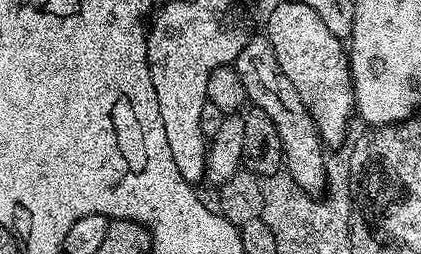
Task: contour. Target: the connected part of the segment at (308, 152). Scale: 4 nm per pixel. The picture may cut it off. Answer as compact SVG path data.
M252 35L233 64L237 75L241 75L241 83L245 83L248 102L254 105L255 101L254 108L273 119L281 135L286 176L291 177L293 183L297 183L297 187L301 187L306 193L322 194L329 185L327 157L323 154L325 146L305 103L301 103L301 95L297 95L293 83L285 79L277 63L277 54L273 52L273 43L269 43L265 35Z

